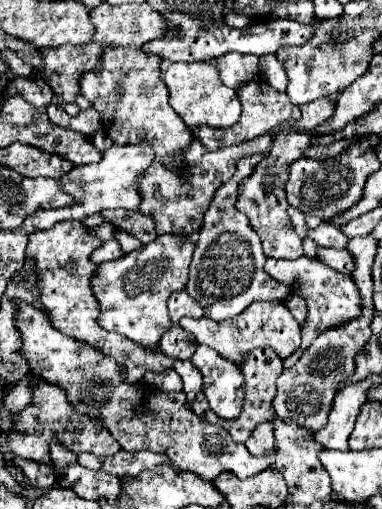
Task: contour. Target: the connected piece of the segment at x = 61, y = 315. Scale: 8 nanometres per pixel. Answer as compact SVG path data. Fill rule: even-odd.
M63 220L43 232L33 232L27 244L27 260L31 260L37 272L37 290L43 310L51 326L91 348L101 350L107 358L113 358L121 366L123 380L139 382L145 372L169 372L173 370L175 358L169 358L163 350L143 348L137 342L127 340L127 336L119 336L115 332L107 332L99 328L99 304L95 304L95 296L91 292L89 280L97 268L97 264L89 262L89 254L101 244L101 240L89 236L87 228L79 220Z

